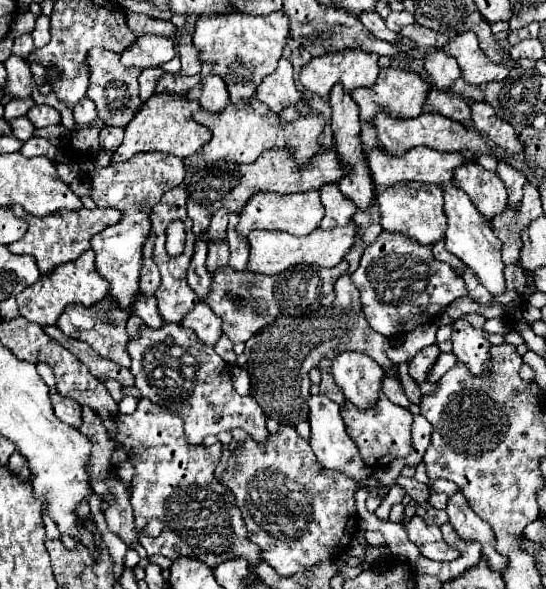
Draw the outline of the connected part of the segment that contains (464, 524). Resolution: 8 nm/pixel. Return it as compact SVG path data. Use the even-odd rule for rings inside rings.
M454 493L448 501L446 513L450 517L450 525L464 541L478 541L482 545L482 555L486 557L488 569L504 573L508 567L508 557L496 551L496 535L488 523L484 523L468 505L462 493Z

